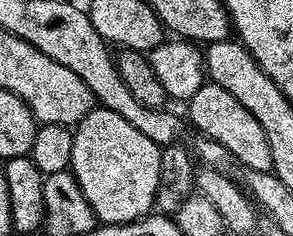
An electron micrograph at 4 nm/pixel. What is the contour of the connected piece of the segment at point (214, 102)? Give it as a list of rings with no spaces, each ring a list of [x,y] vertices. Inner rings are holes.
[[[204,83],[191,100],[186,102],[186,120],[200,129],[202,136],[208,141],[221,143],[232,158],[239,160],[238,164],[253,171],[273,170],[273,151],[269,151],[269,139],[265,139],[265,131],[261,123],[225,87]]]

